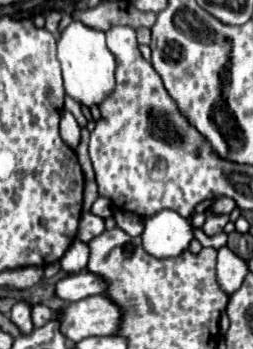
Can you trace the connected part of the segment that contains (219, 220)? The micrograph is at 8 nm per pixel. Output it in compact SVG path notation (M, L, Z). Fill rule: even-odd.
M208 213L206 215L206 223L204 223L204 233L206 235L216 235L224 229L224 225L230 221L230 215L224 215L224 213Z

